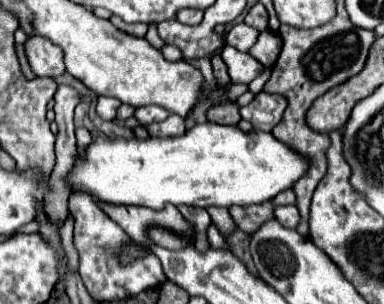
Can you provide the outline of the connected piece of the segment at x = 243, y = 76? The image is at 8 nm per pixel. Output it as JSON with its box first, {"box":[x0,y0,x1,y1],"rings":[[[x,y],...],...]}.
{"box":[221,45,263,85],"rings":[[[229,45],[223,47],[221,57],[229,69],[231,83],[245,83],[247,85],[263,71],[263,65],[255,57],[251,57],[249,53],[237,51],[235,47],[229,47]]]}

